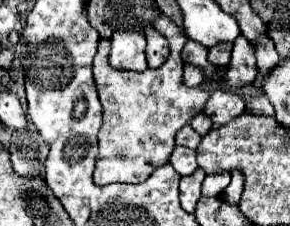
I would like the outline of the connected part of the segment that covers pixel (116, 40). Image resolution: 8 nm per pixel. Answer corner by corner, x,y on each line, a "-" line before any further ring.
136,29
114,31
110,65
116,69
132,69
132,71
148,69
144,47
146,47
146,39
140,31

